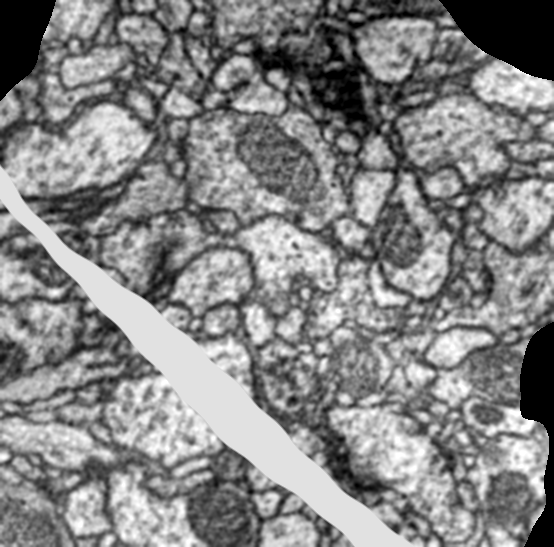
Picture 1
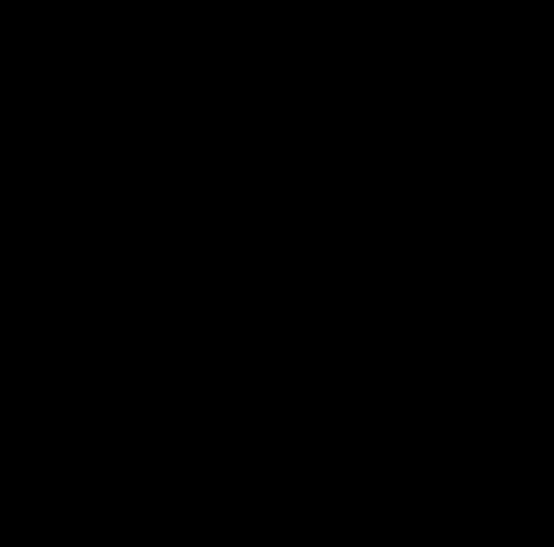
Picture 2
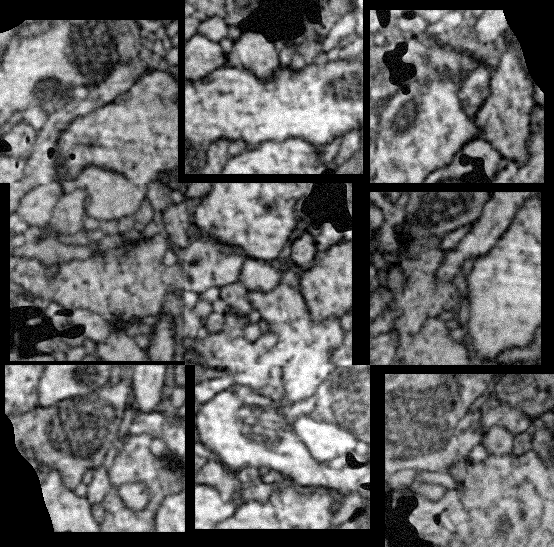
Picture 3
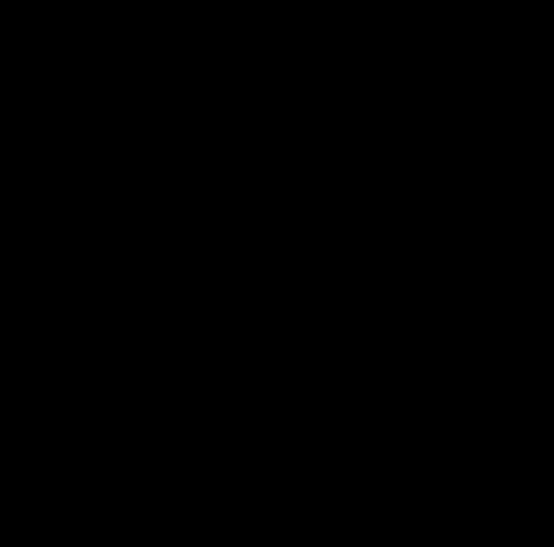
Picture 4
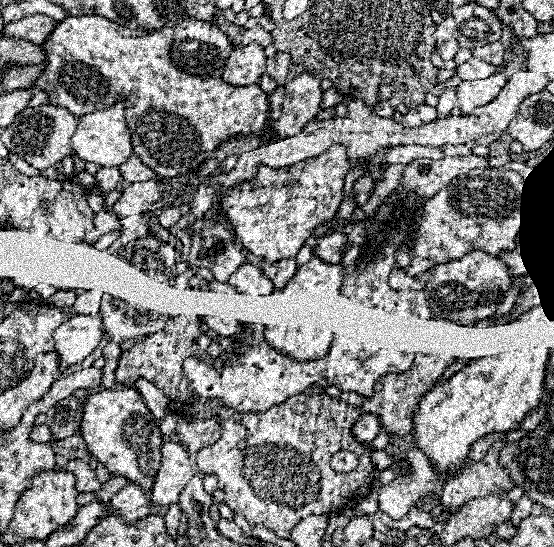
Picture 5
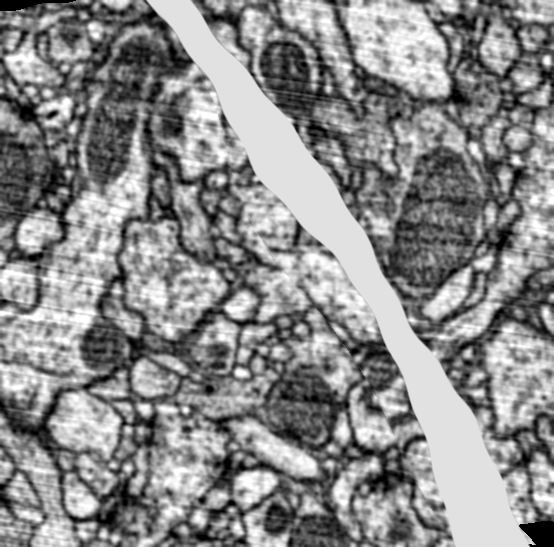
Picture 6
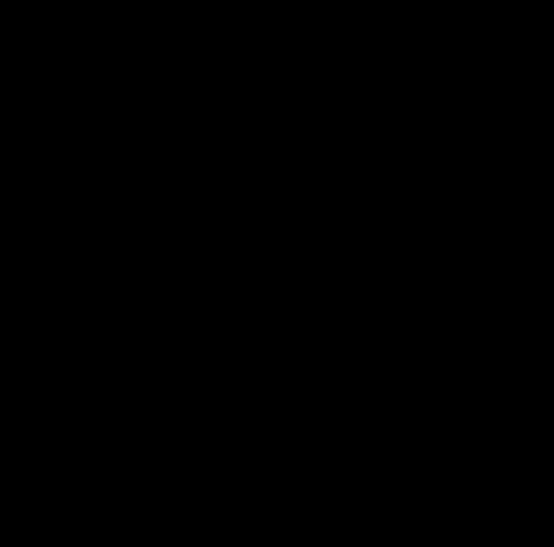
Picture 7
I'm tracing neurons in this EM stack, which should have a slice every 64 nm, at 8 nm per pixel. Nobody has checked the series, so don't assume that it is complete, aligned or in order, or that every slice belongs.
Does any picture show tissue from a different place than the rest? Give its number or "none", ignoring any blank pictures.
none

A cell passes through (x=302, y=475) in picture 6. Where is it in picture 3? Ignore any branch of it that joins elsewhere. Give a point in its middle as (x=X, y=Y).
(x=149, y=381)

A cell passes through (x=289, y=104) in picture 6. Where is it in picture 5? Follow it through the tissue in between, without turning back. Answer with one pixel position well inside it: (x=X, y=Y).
(x=463, y=292)

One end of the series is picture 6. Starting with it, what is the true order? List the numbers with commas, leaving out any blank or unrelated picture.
6, 3, 1, 5

